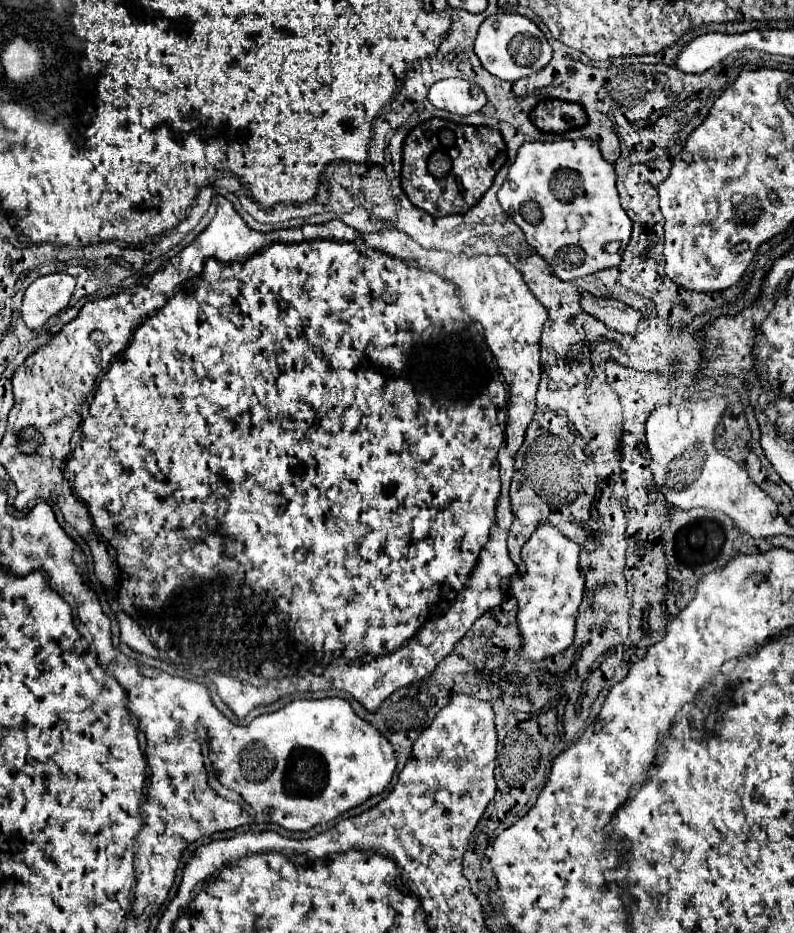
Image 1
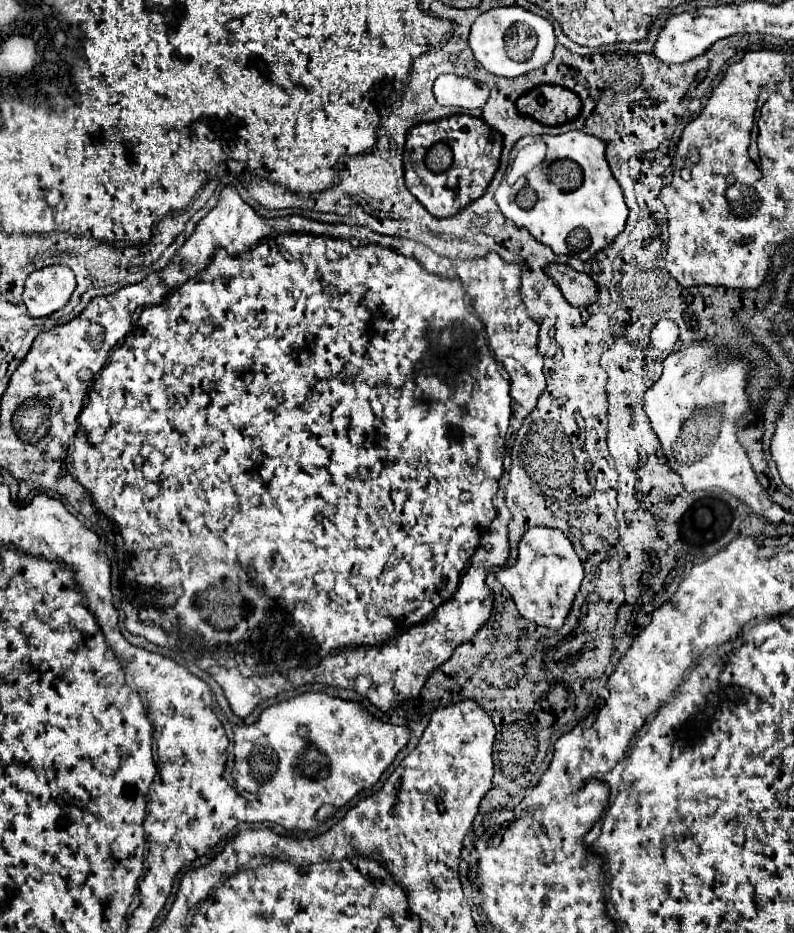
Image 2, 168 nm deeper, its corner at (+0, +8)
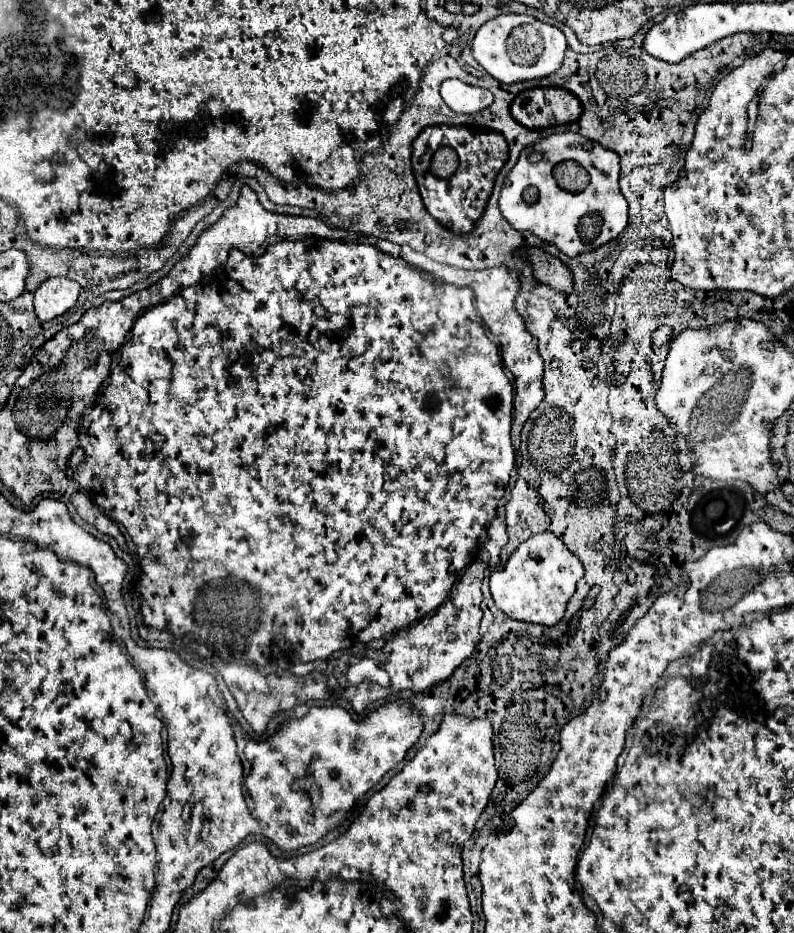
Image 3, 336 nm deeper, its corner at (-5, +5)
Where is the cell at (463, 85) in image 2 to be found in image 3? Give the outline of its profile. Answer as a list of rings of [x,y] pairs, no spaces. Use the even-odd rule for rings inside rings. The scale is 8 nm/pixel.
[[[459,79],[443,81],[441,97],[445,105],[455,113],[477,113],[493,101],[493,95],[487,89],[471,87]]]

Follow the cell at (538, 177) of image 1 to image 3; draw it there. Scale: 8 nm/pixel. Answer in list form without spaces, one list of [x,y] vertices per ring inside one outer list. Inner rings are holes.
[[[561,133],[549,135],[539,143],[521,151],[517,165],[509,171],[505,185],[499,195],[499,209],[505,221],[515,231],[531,231],[535,237],[553,243],[565,255],[575,257],[587,249],[597,249],[607,241],[619,237],[619,233],[627,227],[627,201],[619,191],[619,155],[611,149],[601,147],[577,133]],[[531,153],[541,153],[541,161],[531,163]]]

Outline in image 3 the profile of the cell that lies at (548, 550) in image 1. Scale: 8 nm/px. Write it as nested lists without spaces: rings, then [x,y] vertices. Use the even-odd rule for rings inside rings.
[[[543,531],[523,541],[523,545],[511,553],[507,565],[501,571],[495,569],[491,573],[491,597],[495,605],[511,619],[539,625],[557,625],[581,577],[581,561],[565,547],[557,535]]]

